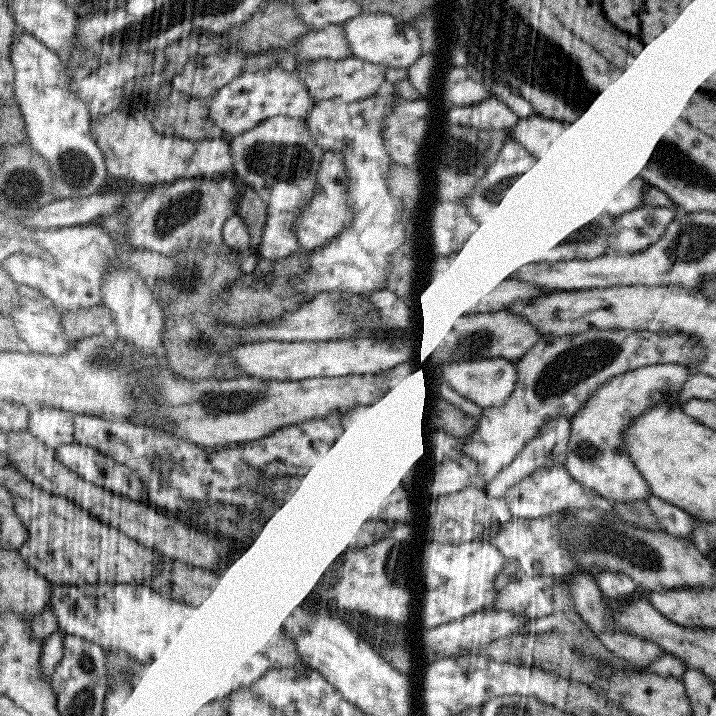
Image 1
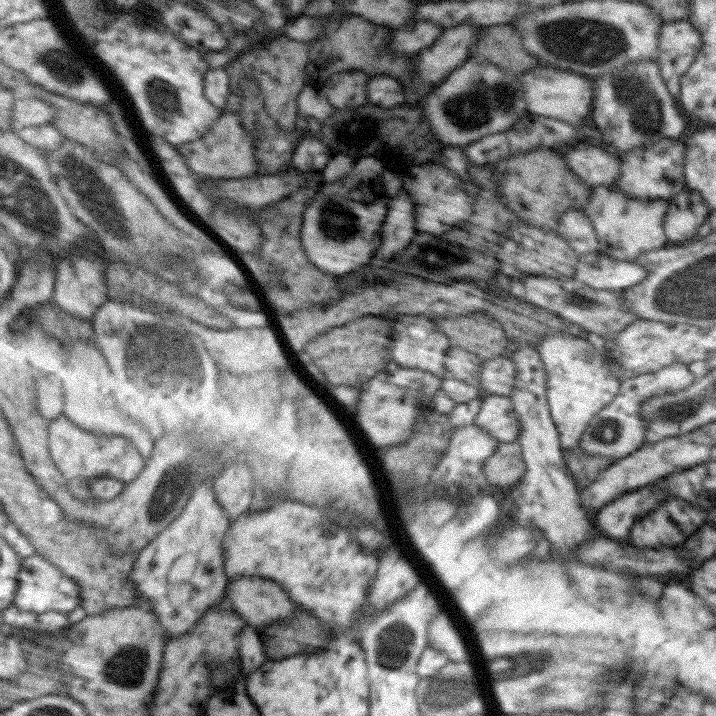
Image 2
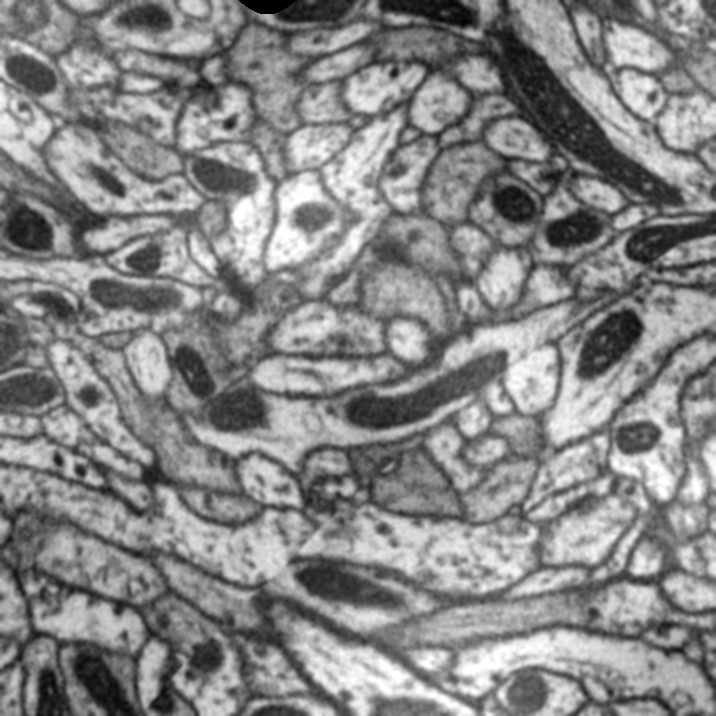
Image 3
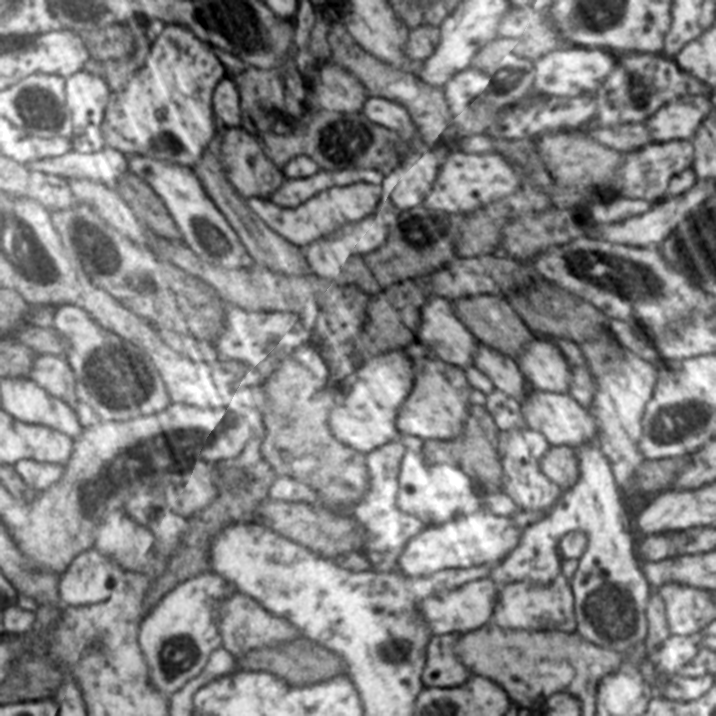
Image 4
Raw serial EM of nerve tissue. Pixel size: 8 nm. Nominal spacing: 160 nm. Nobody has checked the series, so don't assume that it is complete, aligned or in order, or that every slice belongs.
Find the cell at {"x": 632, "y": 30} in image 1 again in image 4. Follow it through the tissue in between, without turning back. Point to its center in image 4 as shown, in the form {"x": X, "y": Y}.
{"x": 695, "y": 8}

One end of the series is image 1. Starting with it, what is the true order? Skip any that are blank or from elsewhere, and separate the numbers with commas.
1, 3, 2, 4

